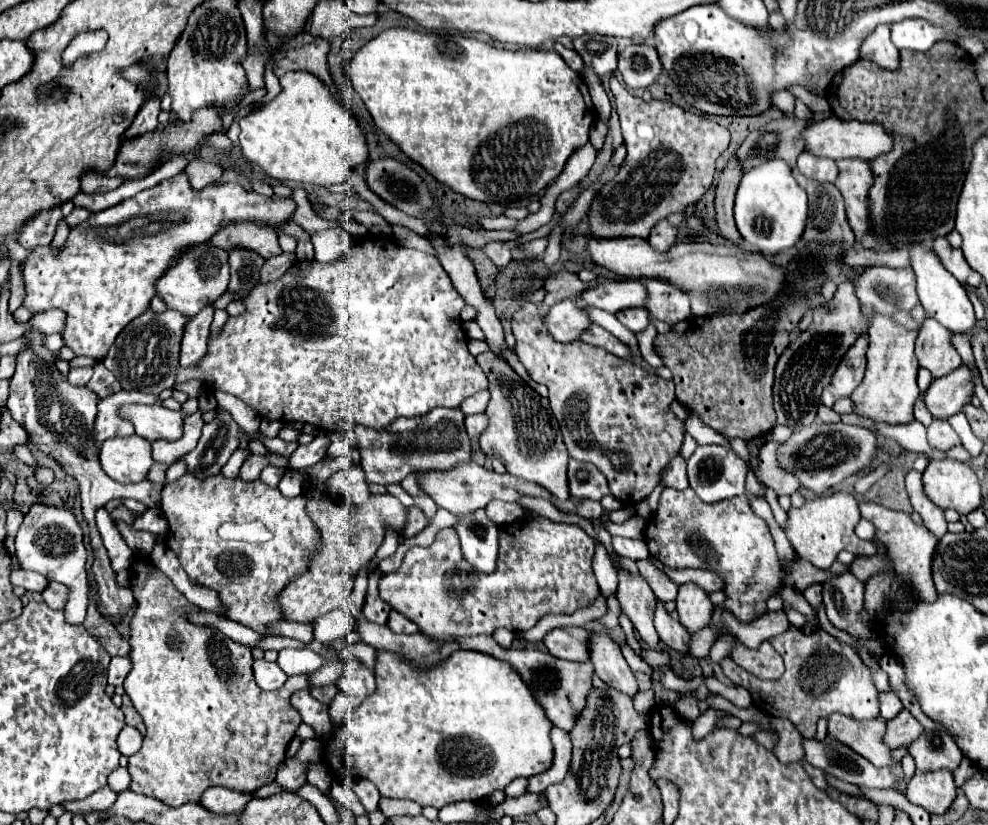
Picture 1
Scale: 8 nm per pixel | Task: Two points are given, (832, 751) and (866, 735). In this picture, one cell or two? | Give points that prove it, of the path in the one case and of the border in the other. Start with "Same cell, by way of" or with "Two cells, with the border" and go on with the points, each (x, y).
Two cells, with the border (827, 737), (838, 740), (839, 743), (852, 748), (854, 752), (869, 760), (874, 766), (892, 767), (894, 774), (897, 776), (897, 782), (893, 788)

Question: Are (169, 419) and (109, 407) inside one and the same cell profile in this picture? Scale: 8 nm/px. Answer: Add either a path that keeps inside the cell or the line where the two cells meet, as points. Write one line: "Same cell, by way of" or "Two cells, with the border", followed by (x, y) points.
Two cells, with the border (135, 433), (134, 425), (131, 423), (131, 420), (121, 415), (121, 409), (127, 405), (154, 405), (161, 402)

